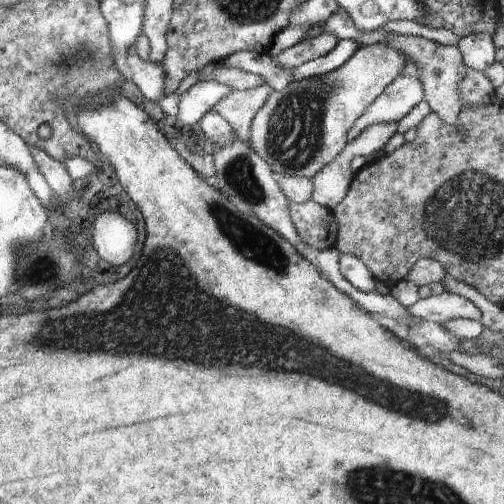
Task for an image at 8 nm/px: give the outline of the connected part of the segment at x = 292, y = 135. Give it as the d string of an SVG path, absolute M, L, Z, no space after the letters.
M388 44L362 45L340 68L289 83L279 91L272 91L264 106L252 119L250 143L258 156L277 174L289 177L314 178L324 166L334 162L347 145L347 134L361 114L386 90L391 82L402 75L408 56Z

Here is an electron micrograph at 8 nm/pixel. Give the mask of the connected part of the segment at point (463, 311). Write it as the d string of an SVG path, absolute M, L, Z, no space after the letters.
M444 291L442 294L418 299L414 306L407 308L410 316L430 322L442 323L466 319L481 322L483 314L473 302L463 296Z

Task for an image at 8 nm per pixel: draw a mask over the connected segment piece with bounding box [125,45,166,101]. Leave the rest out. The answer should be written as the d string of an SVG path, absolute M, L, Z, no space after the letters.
M136 45L125 52L127 65L132 71L132 82L148 100L159 101L164 97L164 82L166 82L166 74L162 68L163 62L154 63L140 60L140 56L136 52Z

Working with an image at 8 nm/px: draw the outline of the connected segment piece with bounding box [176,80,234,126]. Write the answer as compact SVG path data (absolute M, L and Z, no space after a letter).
M204 80L204 82L193 84L180 96L180 112L176 120L189 126L200 122L200 119L228 92L234 92L234 88L215 80L210 82Z

